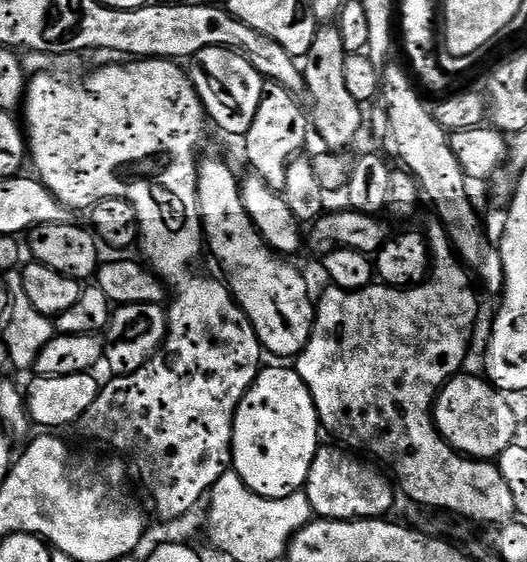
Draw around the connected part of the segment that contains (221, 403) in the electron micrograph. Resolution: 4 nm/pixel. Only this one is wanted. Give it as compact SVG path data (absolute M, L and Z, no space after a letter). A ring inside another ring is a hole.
M152 57L149 59L130 59L126 65L106 65L103 69L98 69L95 73L87 75L83 81L61 81L58 77L53 77L50 71L38 71L33 74L30 86L26 89L26 121L24 117L24 136L28 142L28 157L34 161L33 172L37 180L41 181L44 187L52 194L60 204L66 206L67 210L82 209L88 211L98 201L104 199L124 199L132 203L132 211L136 211L138 220L137 244L142 245L141 256L145 264L153 269L162 279L163 285L172 294L172 300L168 305L166 314L166 340L162 342L162 348L158 350L156 356L148 359L140 371L136 371L127 377L109 378L110 382L103 384L98 391L96 403L88 407L88 411L83 415L80 422L80 429L83 429L94 441L103 441L106 445L111 445L118 453L123 453L126 457L134 460L134 465L138 468L138 473L142 476L142 481L146 484L146 489L150 492L150 497L154 500L154 505L158 508L158 513L166 521L174 521L177 517L182 517L185 513L190 513L198 505L198 500L205 498L213 489L216 482L231 468L232 458L230 455L230 444L234 434L234 412L238 409L238 404L242 402L242 396L249 391L252 383L263 368L264 350L258 341L256 331L252 323L244 315L244 311L234 300L234 294L230 291L229 284L213 281L206 273L197 273L194 264L198 261L202 249L204 253L204 234L202 232L202 217L198 213L198 162L199 158L194 157L194 152L198 149L198 144L202 141L202 136L206 133L208 118L206 108L202 105L198 93L194 90L194 85L190 82L190 74L185 68L182 69L177 60Z

